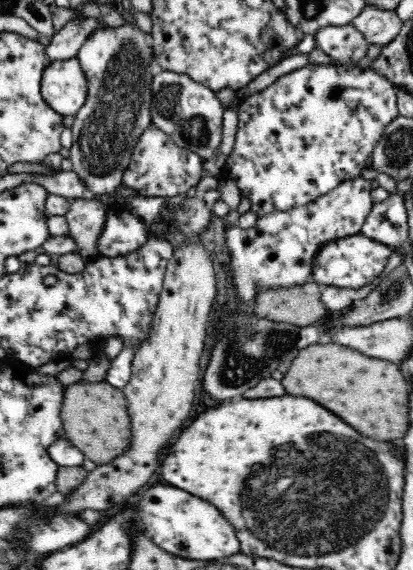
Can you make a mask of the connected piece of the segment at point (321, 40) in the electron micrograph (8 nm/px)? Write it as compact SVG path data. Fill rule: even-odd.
M352 24L320 28L315 34L315 41L316 48L335 60L335 64L348 68L369 66L368 62L363 60L368 42Z

